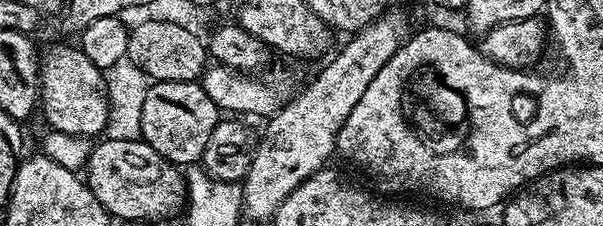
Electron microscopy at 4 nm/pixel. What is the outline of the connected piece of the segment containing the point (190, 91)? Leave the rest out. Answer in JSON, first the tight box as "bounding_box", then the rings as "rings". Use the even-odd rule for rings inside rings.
{"bounding_box":[141,82,219,164],"rings":[[[154,82],[146,89],[142,107],[141,139],[169,163],[200,164],[208,138],[219,120],[219,109],[200,82]]]}

